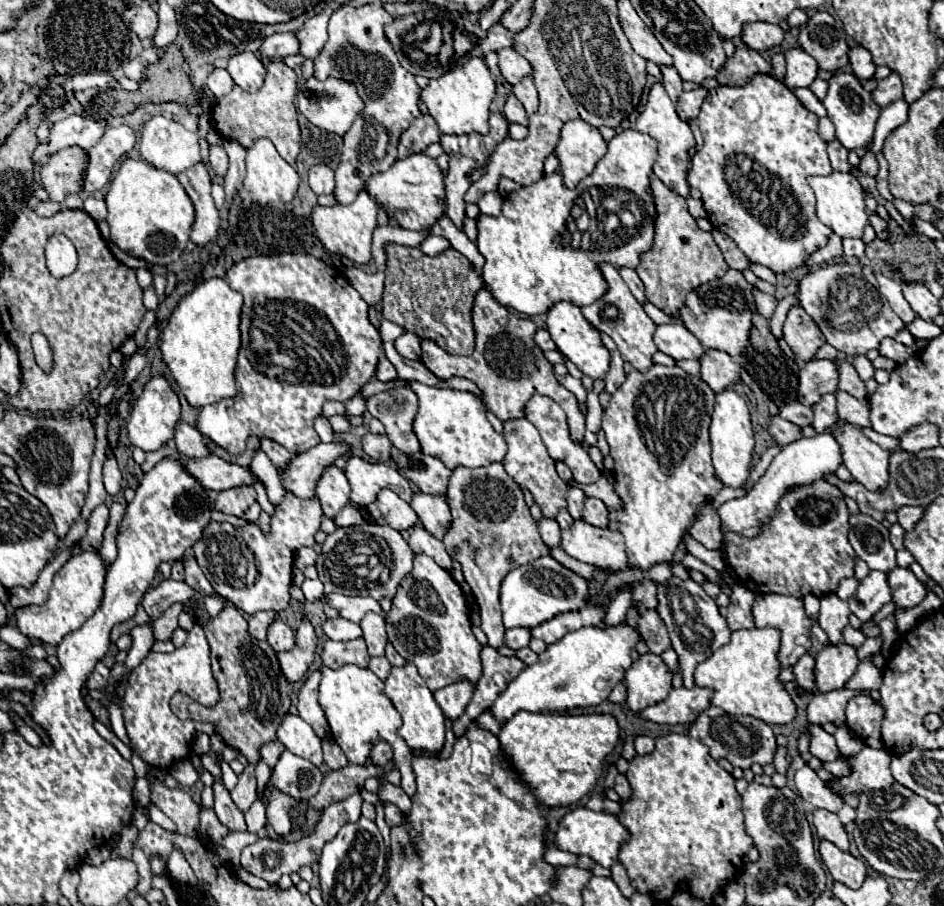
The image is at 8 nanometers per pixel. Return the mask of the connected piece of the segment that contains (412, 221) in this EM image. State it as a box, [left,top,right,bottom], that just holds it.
[366,153,446,231]

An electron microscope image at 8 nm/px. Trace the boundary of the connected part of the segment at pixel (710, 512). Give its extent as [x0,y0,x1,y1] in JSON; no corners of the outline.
[690,501,720,549]

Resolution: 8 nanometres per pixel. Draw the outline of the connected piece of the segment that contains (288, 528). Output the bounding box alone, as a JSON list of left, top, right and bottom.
[194,493,322,615]

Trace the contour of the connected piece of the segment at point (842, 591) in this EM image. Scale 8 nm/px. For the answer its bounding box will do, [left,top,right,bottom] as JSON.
[836,577,858,600]

